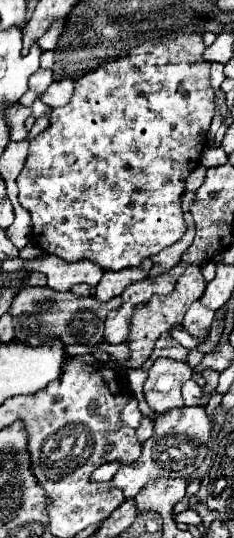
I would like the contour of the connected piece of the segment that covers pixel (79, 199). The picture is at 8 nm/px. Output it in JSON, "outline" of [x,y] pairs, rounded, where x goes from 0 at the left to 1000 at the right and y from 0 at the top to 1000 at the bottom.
{"outline":[[[714,59],[679,71],[645,71],[611,82],[594,82],[526,108],[440,115],[397,134],[372,134],[338,149],[321,149],[321,167],[312,167],[303,190],[278,197],[226,201],[209,238],[132,260],[107,312],[73,327],[81,379],[132,398],[132,413],[141,413],[141,435],[132,435],[141,454],[184,461],[201,472],[235,472],[286,487],[389,483],[397,491],[432,494],[440,502],[526,502],[526,498],[594,494],[620,480],[679,472],[697,461],[748,454],[782,439],[791,409],[782,409],[782,394],[774,394],[774,364],[791,357],[791,335],[799,335],[808,320],[850,305],[859,283],[876,275],[876,249],[885,249],[893,230],[919,216],[919,178],[910,178],[910,164],[893,156],[902,115],[885,115],[868,108],[868,97],[876,97],[876,82],[850,63]]]}

